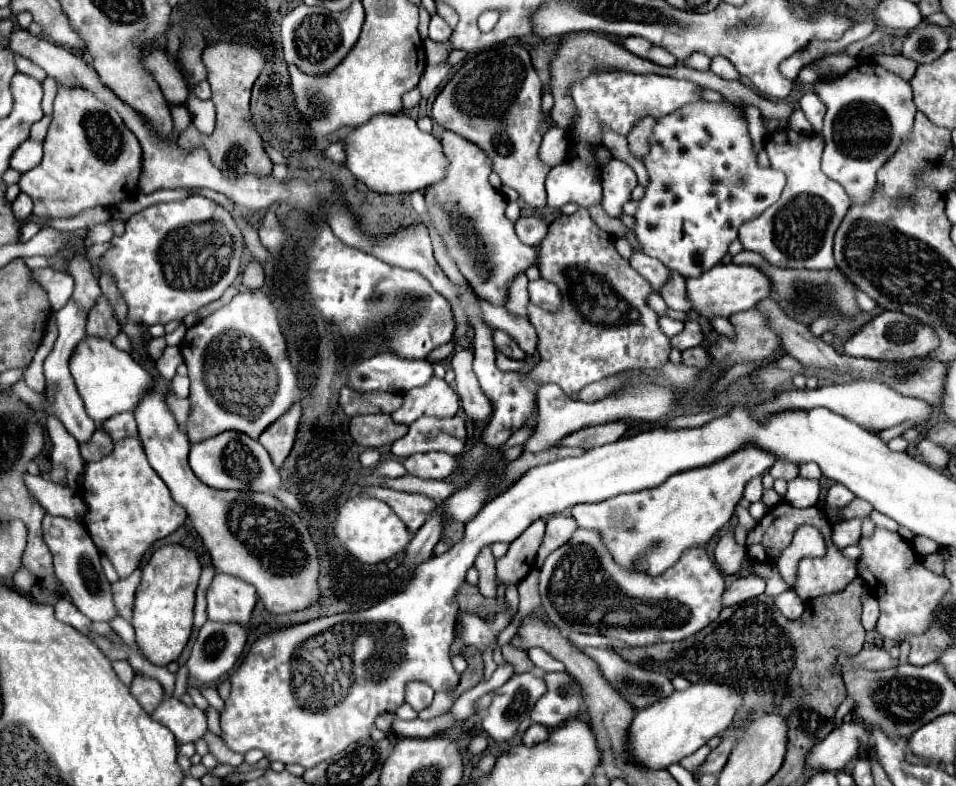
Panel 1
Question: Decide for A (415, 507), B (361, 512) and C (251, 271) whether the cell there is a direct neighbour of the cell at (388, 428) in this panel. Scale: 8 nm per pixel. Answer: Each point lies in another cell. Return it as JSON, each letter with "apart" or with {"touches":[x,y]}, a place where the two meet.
{"A":"apart","B":"apart","C":"apart"}

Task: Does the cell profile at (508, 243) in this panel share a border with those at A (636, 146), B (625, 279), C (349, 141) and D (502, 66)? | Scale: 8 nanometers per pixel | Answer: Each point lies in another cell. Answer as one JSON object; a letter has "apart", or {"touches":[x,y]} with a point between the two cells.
{"A":"apart","B":{"touches":[536,256]},"C":{"touches":[444,169]},"D":{"touches":[474,144]}}

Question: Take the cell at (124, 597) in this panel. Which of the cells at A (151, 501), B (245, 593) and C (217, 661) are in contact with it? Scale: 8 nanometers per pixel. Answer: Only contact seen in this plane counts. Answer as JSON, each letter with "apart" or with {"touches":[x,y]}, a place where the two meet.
{"A":{"touches":[129,575]},"B":"apart","C":"apart"}

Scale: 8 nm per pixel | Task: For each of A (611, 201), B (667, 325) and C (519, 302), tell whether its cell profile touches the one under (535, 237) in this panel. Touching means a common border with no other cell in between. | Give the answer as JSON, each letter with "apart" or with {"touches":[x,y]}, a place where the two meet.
{"A":"apart","B":"apart","C":"apart"}

